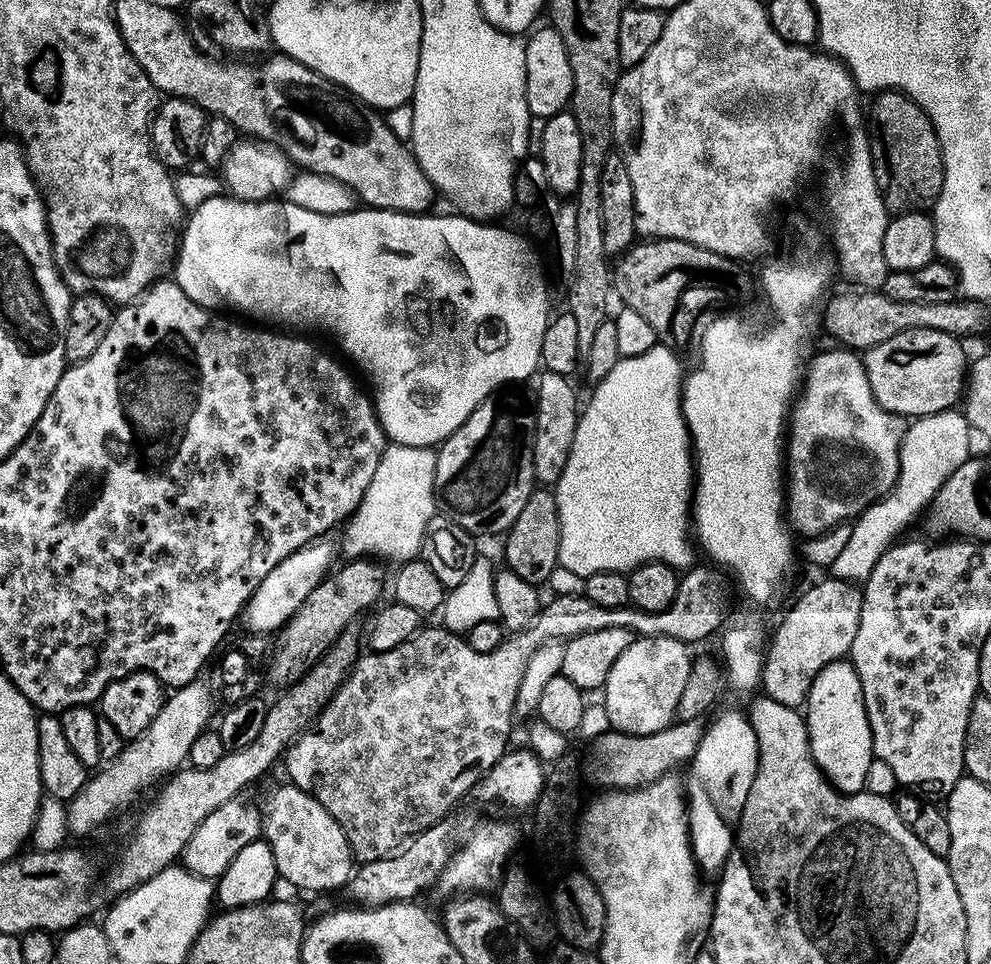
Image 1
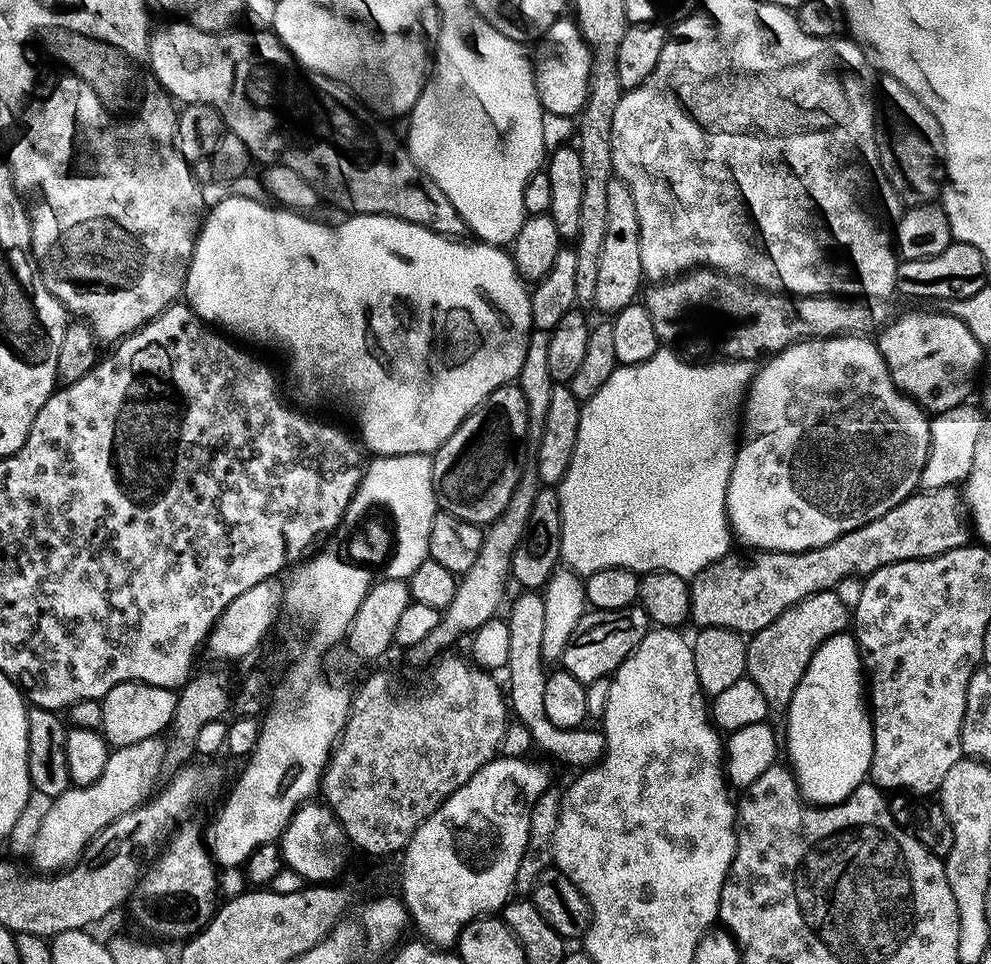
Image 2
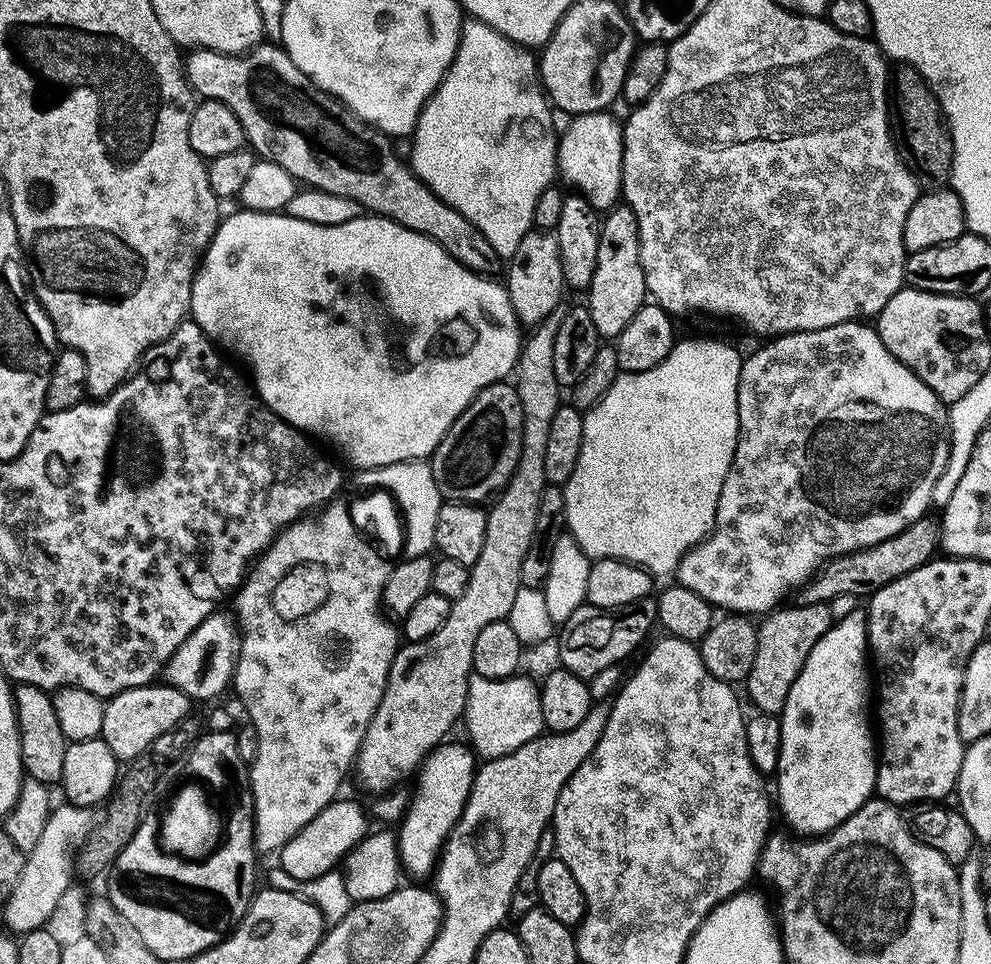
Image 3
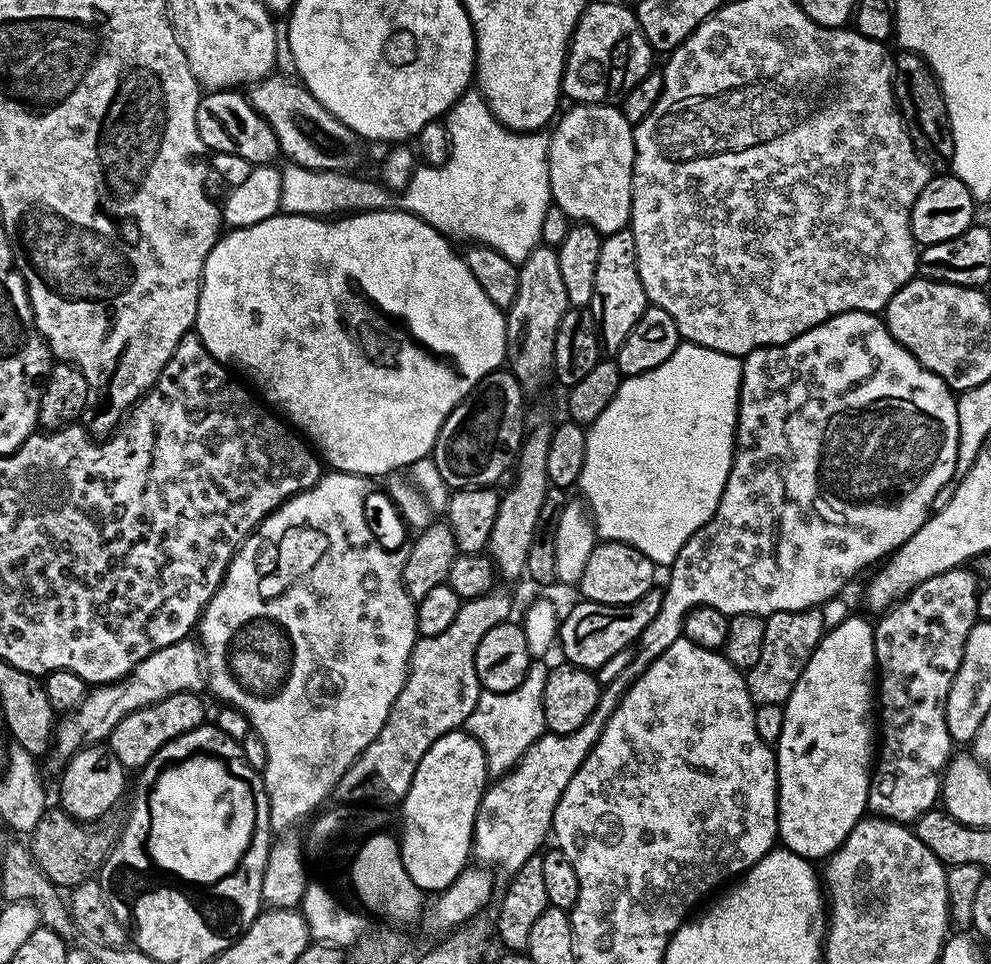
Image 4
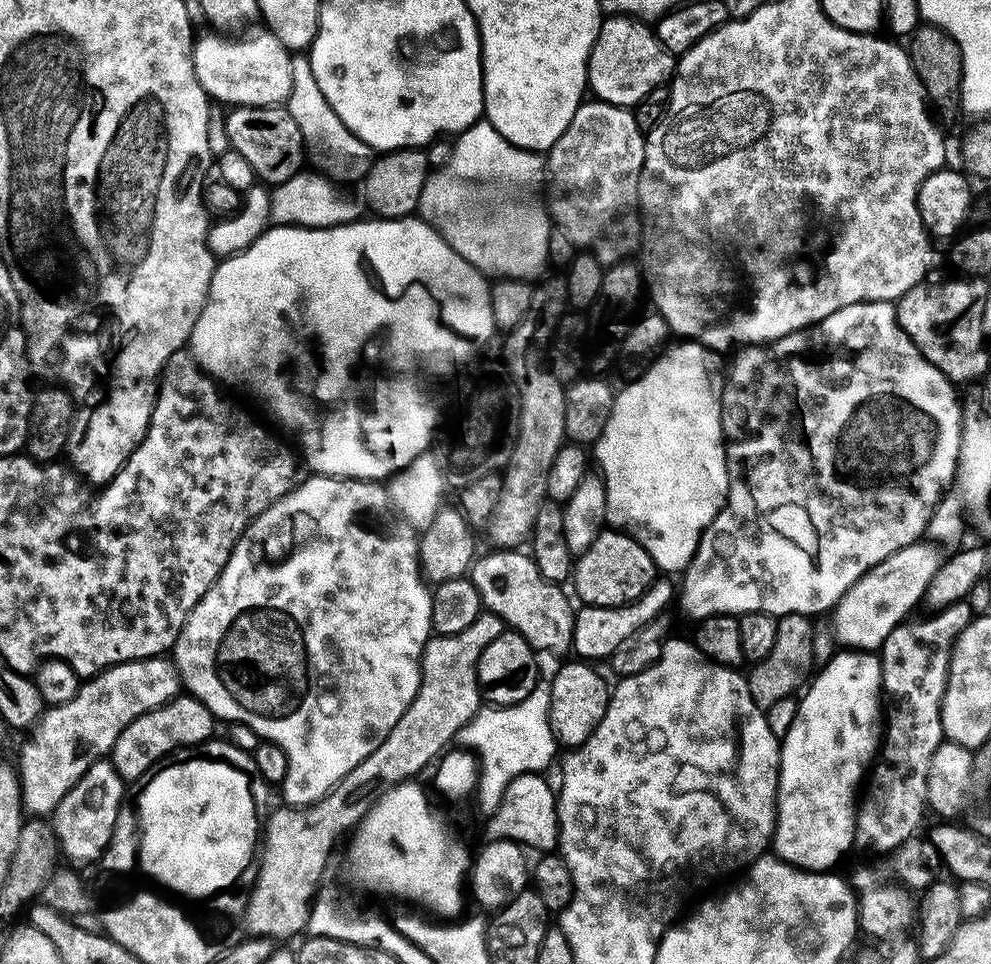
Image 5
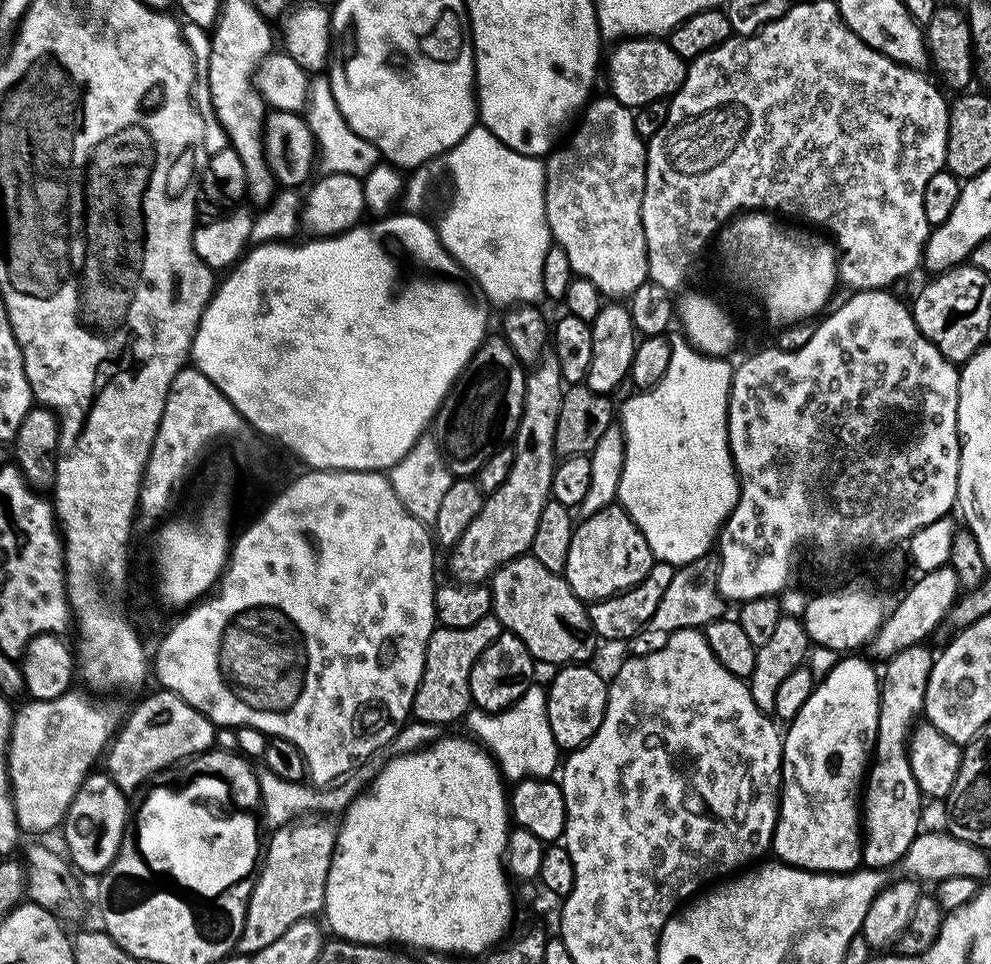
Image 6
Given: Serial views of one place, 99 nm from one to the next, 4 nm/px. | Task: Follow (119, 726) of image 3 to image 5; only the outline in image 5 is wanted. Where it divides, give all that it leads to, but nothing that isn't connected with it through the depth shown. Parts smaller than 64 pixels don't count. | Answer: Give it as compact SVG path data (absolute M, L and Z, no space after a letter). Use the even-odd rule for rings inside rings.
M187 694L177 695L175 700L161 704L153 712L134 718L134 722L130 722L126 730L118 734L118 742L114 742L110 759L123 780L135 781L136 772L149 771L148 764L155 765L161 758L183 749L180 748L183 744L196 744L199 740L206 739L212 732L212 724L214 725L212 712L201 700Z

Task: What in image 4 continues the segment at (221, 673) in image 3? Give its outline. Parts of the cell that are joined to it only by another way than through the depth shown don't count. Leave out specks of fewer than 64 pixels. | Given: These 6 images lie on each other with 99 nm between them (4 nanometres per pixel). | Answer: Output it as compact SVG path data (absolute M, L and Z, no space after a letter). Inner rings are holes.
M195 639L179 640L170 646L162 646L162 650L154 650L150 658L142 658L142 662L134 666L129 676L119 680L117 684L93 687L86 699L73 712L67 713L61 719L64 720L61 724L59 721L55 725L50 756L57 760L57 765L63 766L79 748L105 743L114 726L118 726L118 722L122 722L126 714L134 714L134 710L142 710L179 692L199 693L200 687L203 689L205 684L206 656Z

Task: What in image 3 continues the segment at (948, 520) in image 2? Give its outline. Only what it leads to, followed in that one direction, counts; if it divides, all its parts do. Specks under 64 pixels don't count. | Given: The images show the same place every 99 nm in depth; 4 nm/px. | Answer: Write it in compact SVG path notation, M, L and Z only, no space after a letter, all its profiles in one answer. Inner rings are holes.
M935 519L914 522L906 526L906 530L874 546L835 556L807 584L800 585L795 593L795 603L800 606L824 606L839 596L867 598L882 586L894 582L894 578L902 578L902 574L910 574L910 570L918 570L918 566L928 563L937 555L939 542L940 530Z

